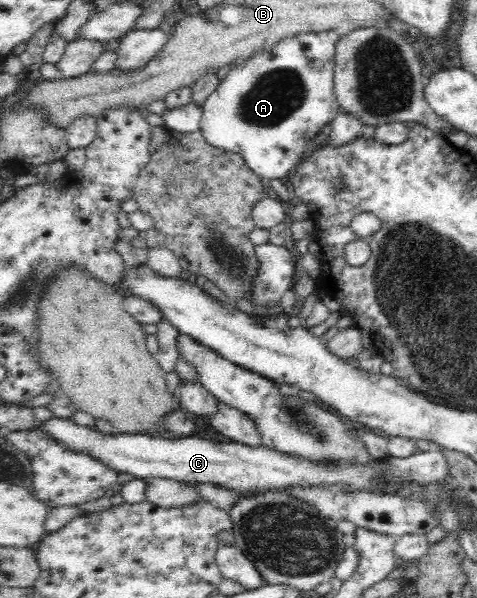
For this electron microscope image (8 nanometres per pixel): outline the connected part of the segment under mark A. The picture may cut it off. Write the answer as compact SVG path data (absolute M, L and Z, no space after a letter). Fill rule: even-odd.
M337 30L328 33L300 33L281 40L274 49L256 53L252 59L232 68L227 77L208 96L202 105L199 130L208 145L222 152L236 153L263 181L280 179L292 171L303 159L308 141L316 133L327 129L340 106L334 93L335 43L341 37Z

